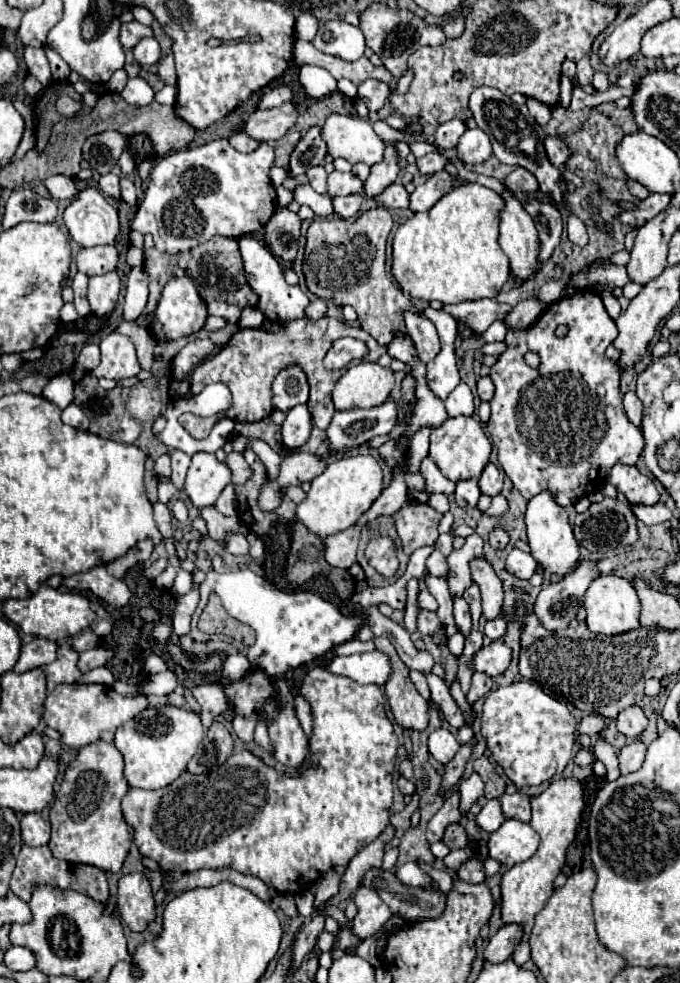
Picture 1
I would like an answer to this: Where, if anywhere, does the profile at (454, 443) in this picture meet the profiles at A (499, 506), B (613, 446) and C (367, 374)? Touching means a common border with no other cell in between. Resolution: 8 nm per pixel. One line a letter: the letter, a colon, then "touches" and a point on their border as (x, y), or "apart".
A: apart
B: touches (487, 434)
C: apart

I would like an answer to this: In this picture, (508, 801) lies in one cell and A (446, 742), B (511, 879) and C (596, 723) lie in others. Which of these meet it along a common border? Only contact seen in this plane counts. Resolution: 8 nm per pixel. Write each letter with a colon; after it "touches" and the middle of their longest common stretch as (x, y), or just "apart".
A: apart
B: touches (530, 808)
C: apart

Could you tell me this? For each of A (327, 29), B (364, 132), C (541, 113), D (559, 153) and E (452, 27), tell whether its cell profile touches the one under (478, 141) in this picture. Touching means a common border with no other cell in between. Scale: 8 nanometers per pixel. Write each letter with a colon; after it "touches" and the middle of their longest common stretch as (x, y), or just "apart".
A: apart
B: apart
C: apart
D: apart
E: apart

